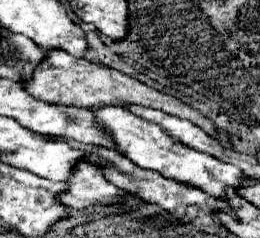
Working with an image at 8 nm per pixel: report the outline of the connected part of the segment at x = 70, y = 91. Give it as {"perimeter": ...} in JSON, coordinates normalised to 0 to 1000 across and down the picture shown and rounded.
{"perimeter":[[[208,206],[208,214],[177,214],[177,248],[154,265],[154,282],[131,298],[123,340],[100,340],[92,366],[108,382],[123,382],[123,399],[138,399],[138,416],[162,416],[177,433],[208,433],[208,441],[262,441],[262,450],[323,450],[323,458],[385,458],[385,450],[415,450],[415,441],[462,441],[462,450],[492,450],[492,441],[546,441],[546,450],[585,450],[585,458],[615,458],[646,483],[692,492],[692,500],[723,500],[738,517],[754,517],[762,534],[777,534],[800,567],[815,567],[823,584],[838,584],[854,601],[854,618],[892,626],[885,576],[869,550],[823,534],[823,517],[785,492],[769,466],[738,458],[723,433],[700,433],[692,416],[615,391],[569,357],[554,357],[531,332],[508,332],[446,290],[400,282],[385,265],[346,265],[331,248],[292,248],[277,231],[262,231],[254,214]]]}

